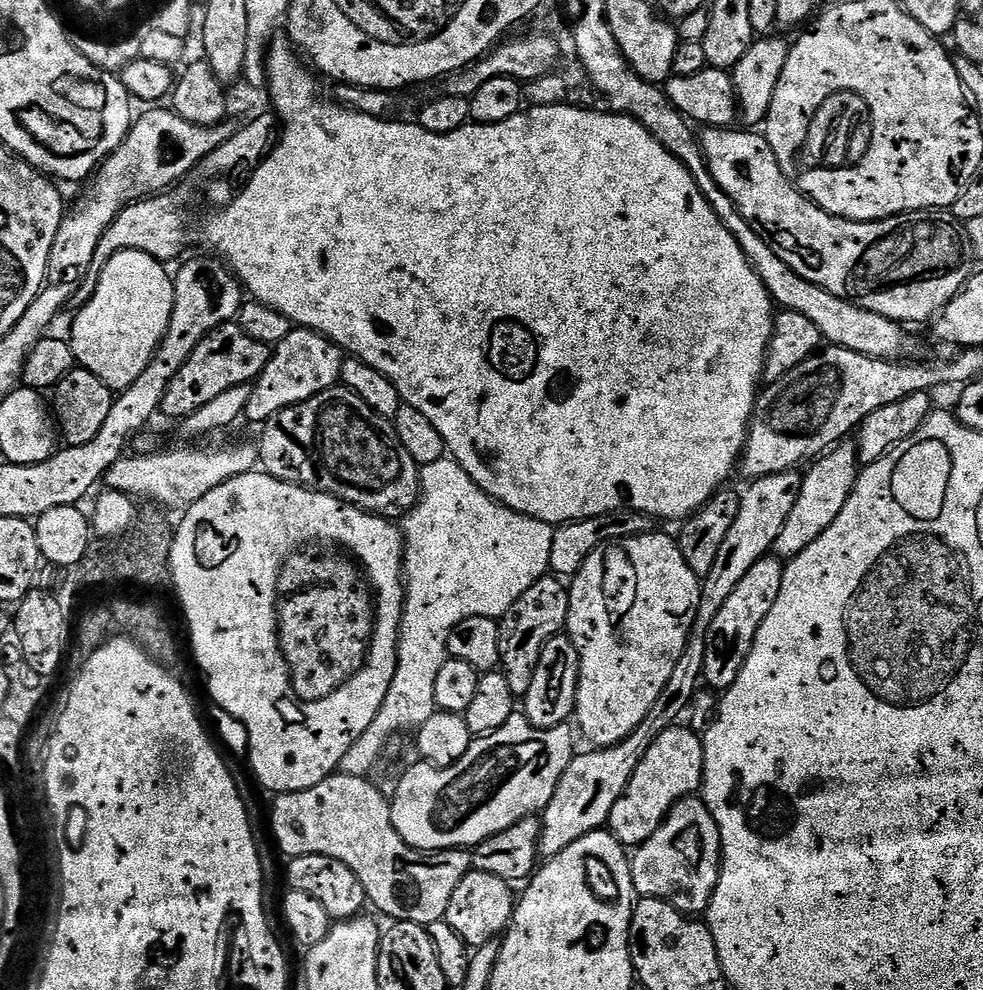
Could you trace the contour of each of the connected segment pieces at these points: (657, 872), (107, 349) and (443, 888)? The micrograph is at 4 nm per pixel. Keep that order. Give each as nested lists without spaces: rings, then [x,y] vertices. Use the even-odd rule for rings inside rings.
[[[695,795],[677,801],[648,841],[630,856],[632,887],[637,897],[658,898],[685,914],[707,913],[708,903],[720,877],[720,831],[705,806]]]
[[[122,250],[110,258],[110,262],[102,270],[98,278],[98,286],[84,307],[75,313],[76,321],[72,324],[70,343],[72,352],[76,355],[79,367],[90,370],[98,378],[102,378],[104,385],[119,394],[138,379],[138,374],[150,366],[150,358],[158,350],[166,330],[170,326],[170,318],[174,310],[173,273],[167,272],[165,265],[150,254],[138,250]]]
[[[333,774],[318,782],[318,786],[310,786],[310,790],[277,795],[276,805],[272,808],[272,832],[276,835],[277,846],[288,858],[302,854],[326,854],[326,858],[346,862],[346,866],[358,874],[358,882],[362,882],[362,890],[366,890],[369,905],[375,908],[376,904],[378,911],[389,916],[389,921],[405,920],[427,926],[445,919],[450,898],[454,898],[454,890],[458,890],[458,882],[473,871],[471,851],[447,848],[444,852],[423,852],[410,847],[398,830],[394,830],[389,797],[383,796],[370,781],[362,776]]]

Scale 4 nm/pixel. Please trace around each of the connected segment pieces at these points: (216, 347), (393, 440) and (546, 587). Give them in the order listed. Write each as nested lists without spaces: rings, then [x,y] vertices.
[[[229,322],[221,328],[215,328],[205,340],[198,342],[194,354],[178,370],[174,382],[170,382],[170,390],[166,390],[166,398],[162,409],[163,415],[183,418],[194,414],[206,402],[218,398],[222,390],[230,390],[230,386],[252,384],[266,366],[270,355],[269,345],[258,342],[240,328],[239,323]]]
[[[337,386],[322,390],[322,394],[314,394],[314,398],[306,398],[306,402],[284,408],[265,420],[259,432],[258,447],[263,471],[282,482],[299,484],[316,492],[329,492],[348,504],[393,522],[407,516],[420,500],[421,465],[416,464],[406,446],[402,446],[395,423],[374,414],[374,410],[370,410],[370,406],[366,406],[366,402],[362,402],[362,398],[349,388]]]
[[[549,574],[543,576],[499,621],[500,625],[500,668],[506,682],[510,682],[510,690],[514,690],[517,698],[522,698],[530,690],[530,682],[534,682],[534,670],[538,666],[540,651],[550,642],[550,638],[561,635],[568,623],[568,589],[563,579]]]

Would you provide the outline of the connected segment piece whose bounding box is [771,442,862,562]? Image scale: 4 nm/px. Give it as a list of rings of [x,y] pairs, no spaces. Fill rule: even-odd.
[[[841,442],[835,445],[831,450],[823,453],[813,464],[816,465],[809,472],[803,473],[797,502],[787,515],[785,525],[782,526],[781,533],[778,534],[771,549],[779,559],[785,562],[802,554],[802,550],[806,550],[806,546],[818,542],[818,538],[822,538],[822,534],[826,534],[826,530],[830,530],[834,518],[838,518],[838,514],[842,514],[842,506],[846,506],[846,498],[850,498],[856,485],[856,477],[862,471],[860,457],[856,455],[856,446],[852,442]]]

